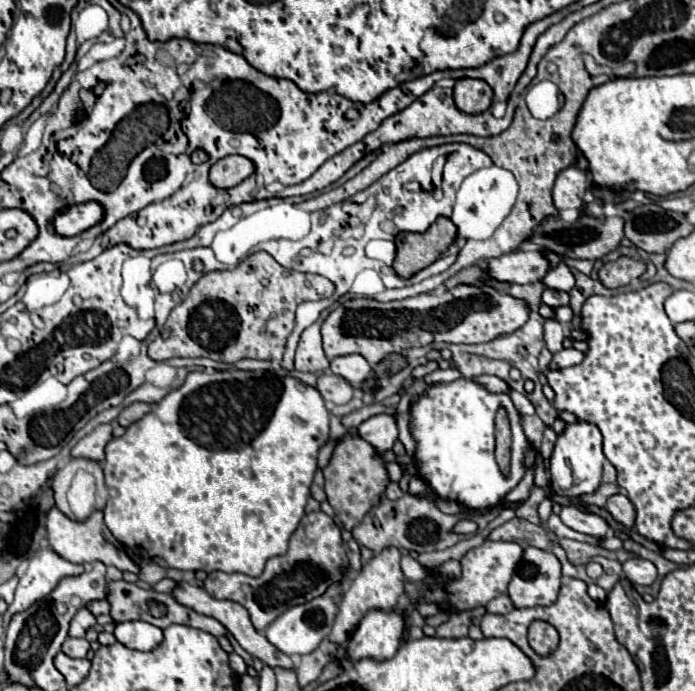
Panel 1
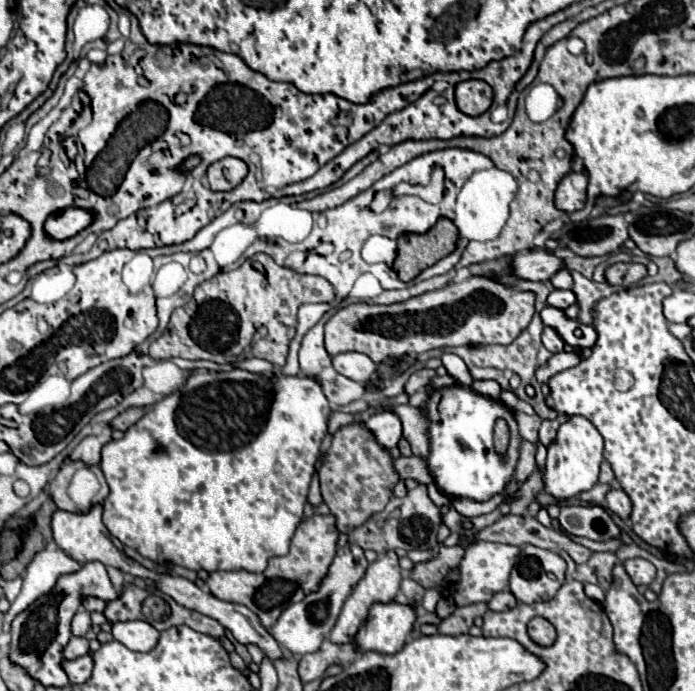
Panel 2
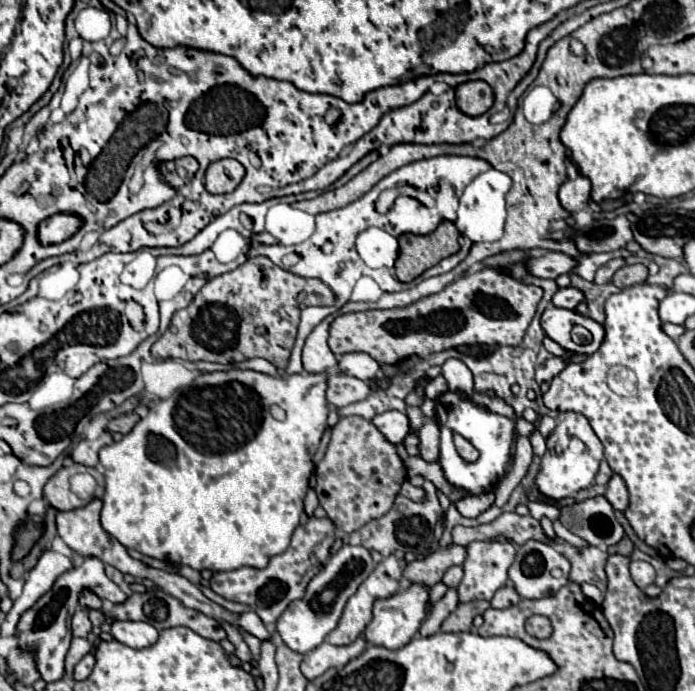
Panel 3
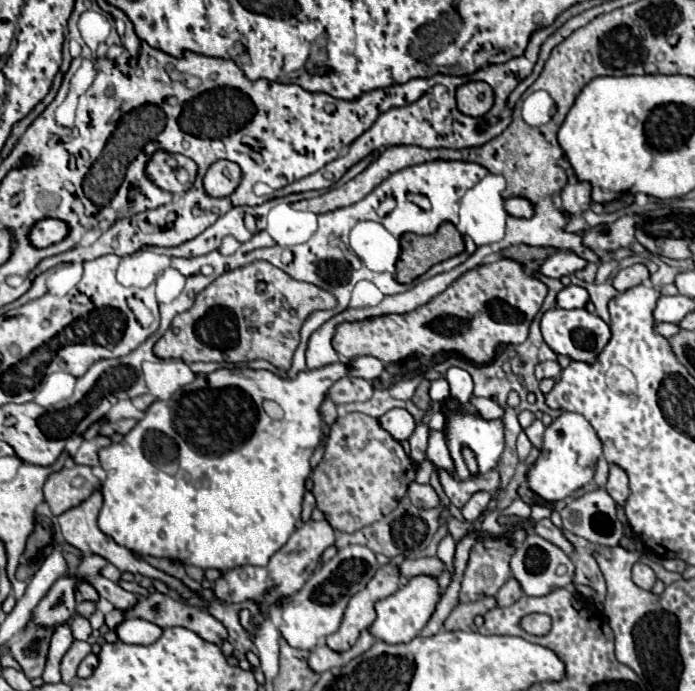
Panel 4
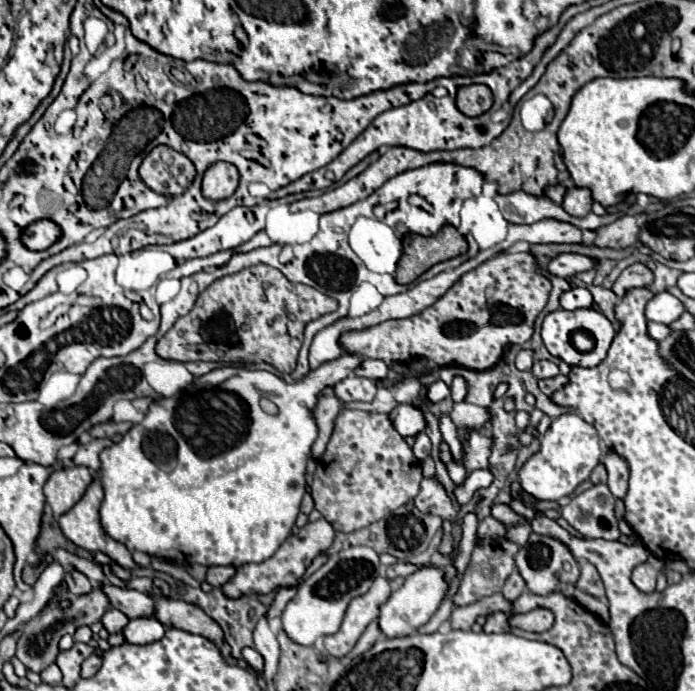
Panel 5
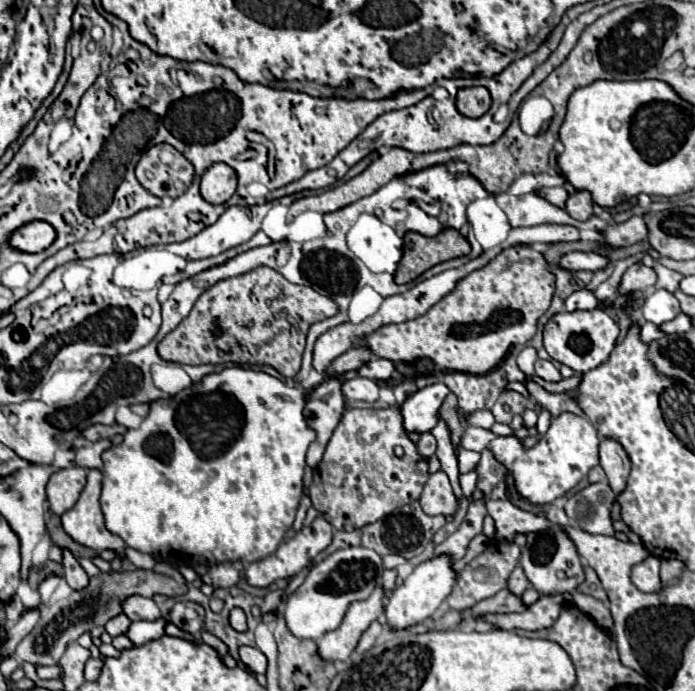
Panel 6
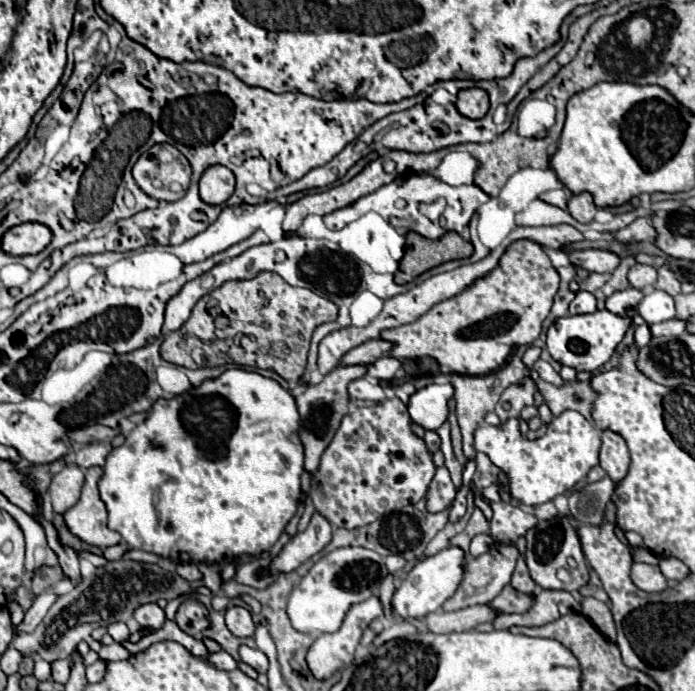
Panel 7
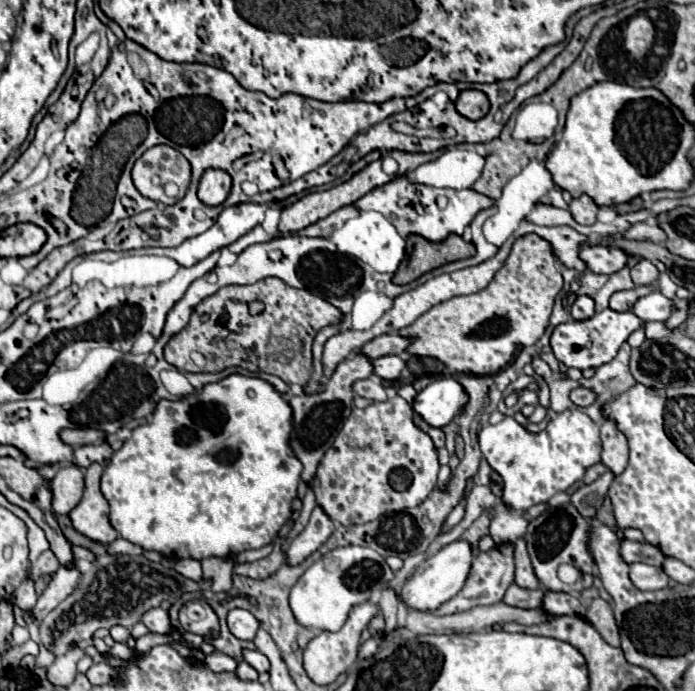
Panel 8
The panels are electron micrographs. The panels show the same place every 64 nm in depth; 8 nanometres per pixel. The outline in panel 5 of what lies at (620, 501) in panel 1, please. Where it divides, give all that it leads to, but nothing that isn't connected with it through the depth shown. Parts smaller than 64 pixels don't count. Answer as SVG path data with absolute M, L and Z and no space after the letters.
M604 448L602 464L606 466L606 472L608 472L608 488L610 488L610 492L614 496L618 496L618 498L624 498L624 494L628 490L628 466L626 466L626 460L620 454L614 454L614 450Z

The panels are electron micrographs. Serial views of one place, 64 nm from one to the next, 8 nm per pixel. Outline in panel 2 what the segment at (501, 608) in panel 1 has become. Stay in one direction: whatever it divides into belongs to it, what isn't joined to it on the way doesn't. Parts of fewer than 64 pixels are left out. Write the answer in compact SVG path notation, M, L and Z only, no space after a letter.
M502 590L502 592L494 594L494 598L488 602L488 608L496 610L496 612L502 612L502 610L514 608L516 604L518 604L518 600L514 598L514 594L510 594L510 590Z

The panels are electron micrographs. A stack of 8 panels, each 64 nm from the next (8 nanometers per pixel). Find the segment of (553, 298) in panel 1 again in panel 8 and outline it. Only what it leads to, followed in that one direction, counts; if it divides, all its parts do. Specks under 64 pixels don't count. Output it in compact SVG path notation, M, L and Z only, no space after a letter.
M578 296L572 304L572 318L574 320L590 320L594 316L594 302L588 296Z

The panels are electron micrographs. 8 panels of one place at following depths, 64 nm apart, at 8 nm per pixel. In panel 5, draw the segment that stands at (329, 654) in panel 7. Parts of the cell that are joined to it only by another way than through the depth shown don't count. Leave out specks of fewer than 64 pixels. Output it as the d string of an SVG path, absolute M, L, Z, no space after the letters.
M376 578L372 588L364 596L358 596L350 602L340 630L336 634L330 634L324 638L326 652L334 658L344 658L354 648L354 644L358 642L358 638L362 636L366 626L370 622L378 620L378 610L390 594L392 594L392 588L390 588L388 580Z

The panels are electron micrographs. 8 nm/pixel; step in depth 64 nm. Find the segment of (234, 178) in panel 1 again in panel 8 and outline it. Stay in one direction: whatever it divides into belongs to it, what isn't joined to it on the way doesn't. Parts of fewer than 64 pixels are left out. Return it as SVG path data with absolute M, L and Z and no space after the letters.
M206 170L200 178L198 186L198 198L206 206L220 206L232 188L232 180L224 170Z

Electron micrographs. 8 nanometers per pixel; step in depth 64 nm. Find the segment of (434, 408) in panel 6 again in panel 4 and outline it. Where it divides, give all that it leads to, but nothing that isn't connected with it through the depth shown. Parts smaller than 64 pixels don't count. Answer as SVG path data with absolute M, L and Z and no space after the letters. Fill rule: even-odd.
M438 378L438 380L432 382L432 386L430 386L430 398L434 402L444 402L446 398L450 398L450 394L448 394L448 382L444 378ZM394 408L380 418L382 428L386 428L396 440L408 440L416 430L416 420L406 408Z

